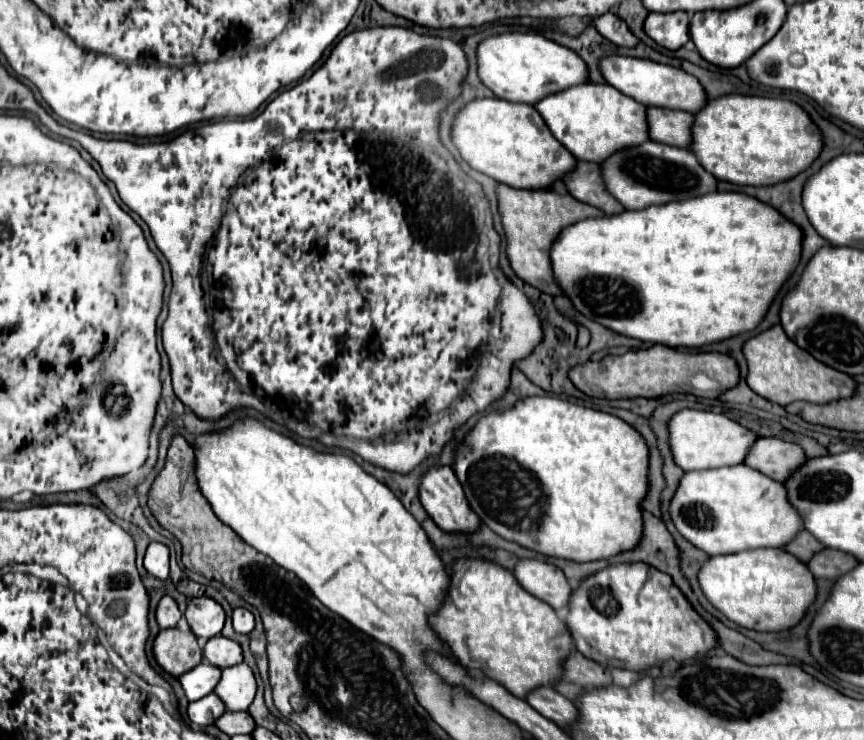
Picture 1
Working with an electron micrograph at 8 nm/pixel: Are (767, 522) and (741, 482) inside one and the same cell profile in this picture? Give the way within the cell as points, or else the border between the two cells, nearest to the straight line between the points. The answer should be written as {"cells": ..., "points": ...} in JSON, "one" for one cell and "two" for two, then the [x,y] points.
{"cells":"one","points":[[749,503]]}

